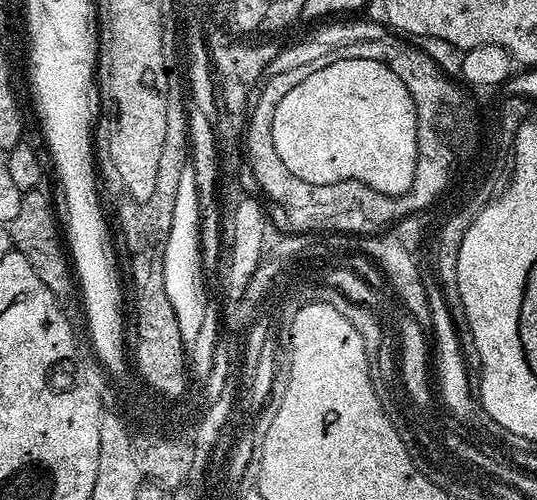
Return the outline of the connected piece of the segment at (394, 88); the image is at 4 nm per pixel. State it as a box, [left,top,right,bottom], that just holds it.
[272,59,416,197]

